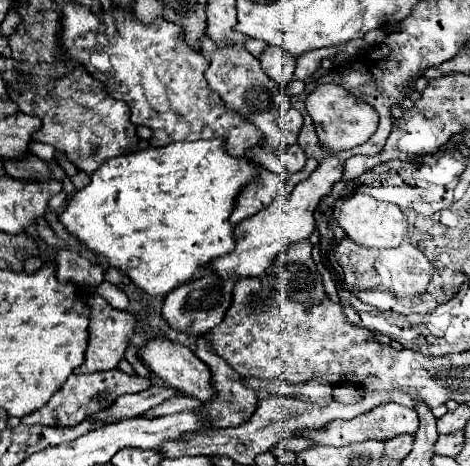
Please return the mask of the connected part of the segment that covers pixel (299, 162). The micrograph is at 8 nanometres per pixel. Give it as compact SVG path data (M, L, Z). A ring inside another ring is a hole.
M299 145L281 147L281 149L277 151L277 155L279 155L279 159L283 161L283 165L285 165L291 173L301 171L303 165L305 165L305 161L307 161L307 157L305 157L305 153L303 153L303 149L301 149Z

